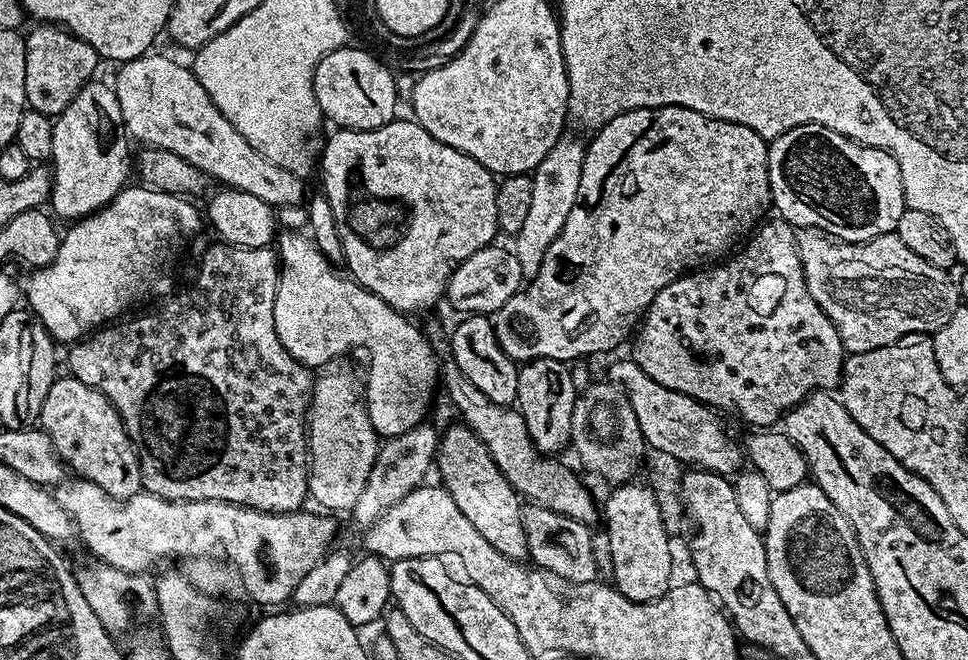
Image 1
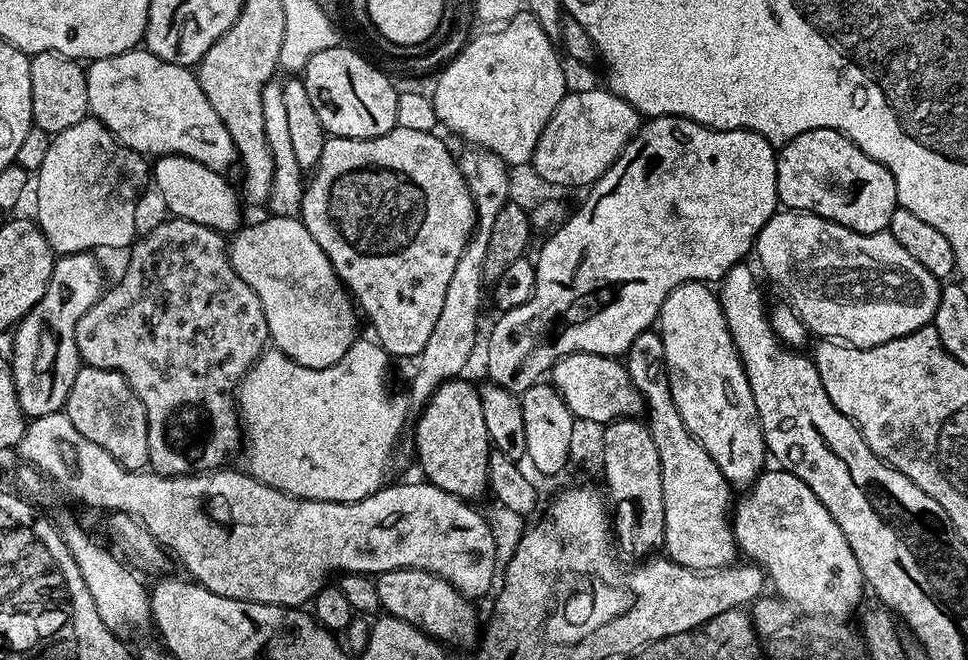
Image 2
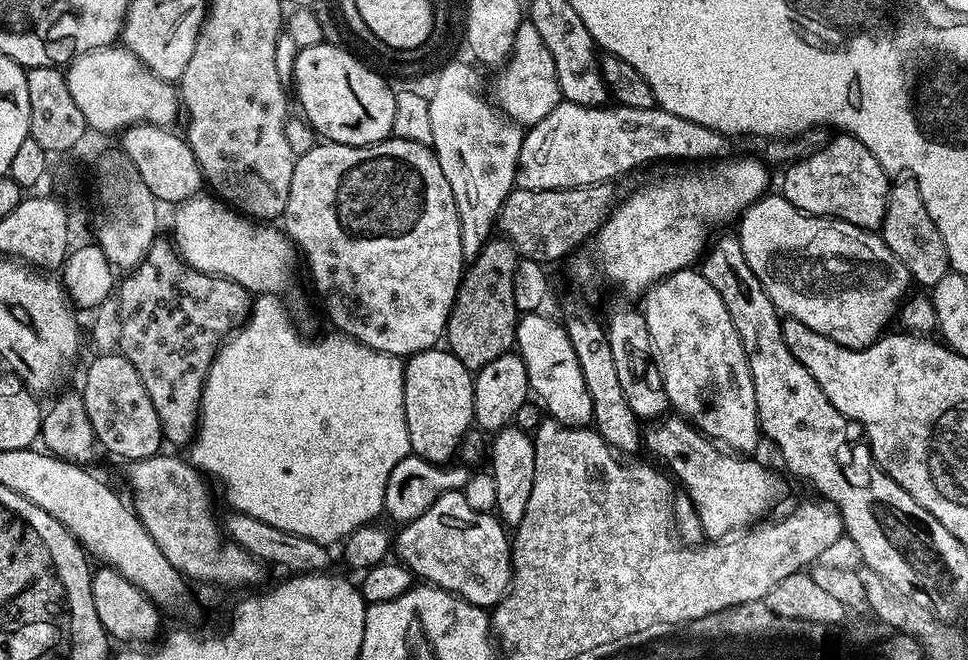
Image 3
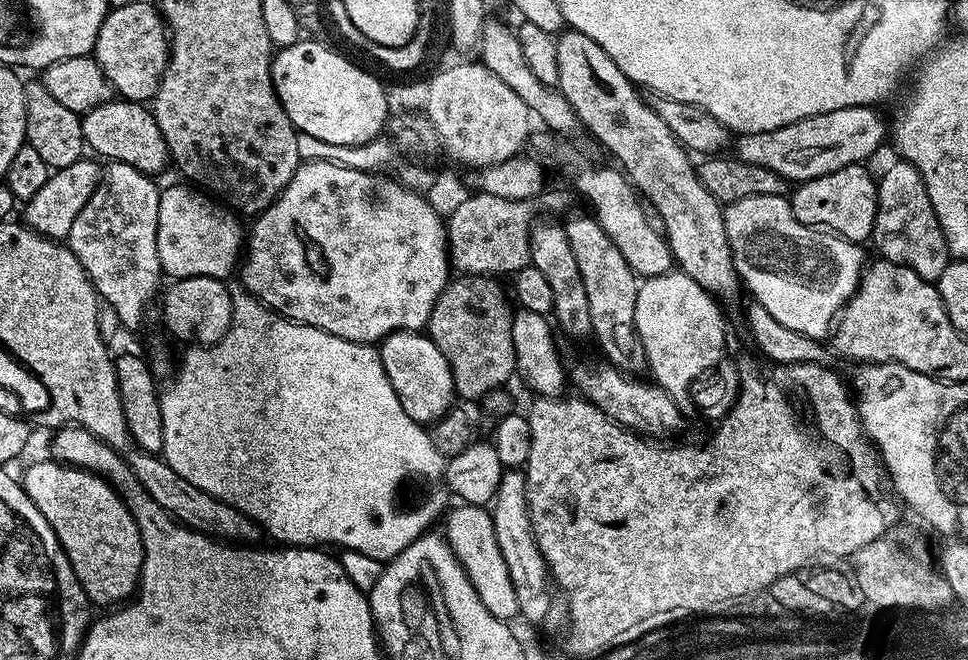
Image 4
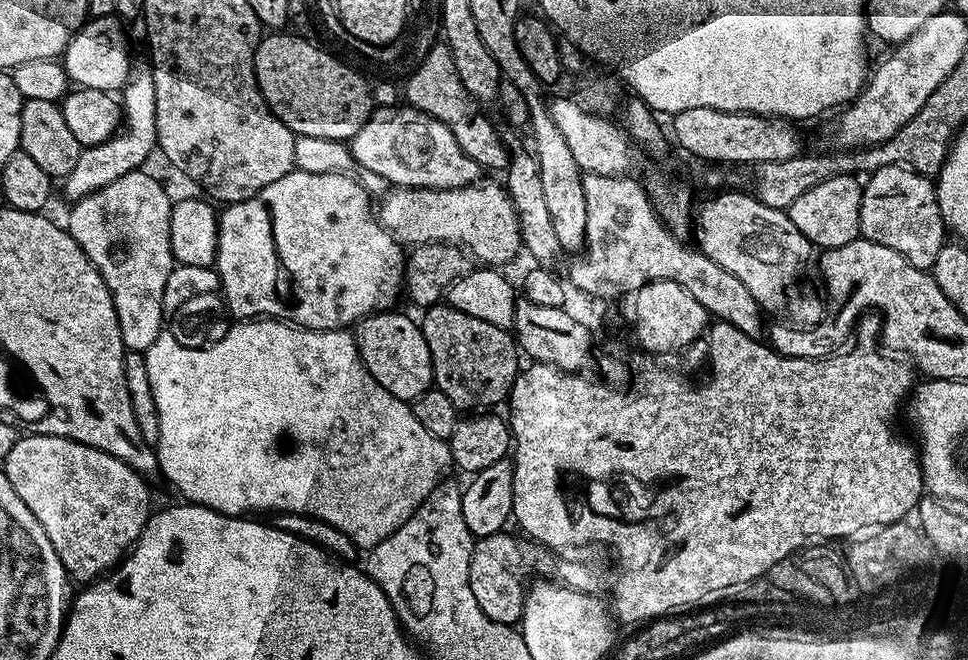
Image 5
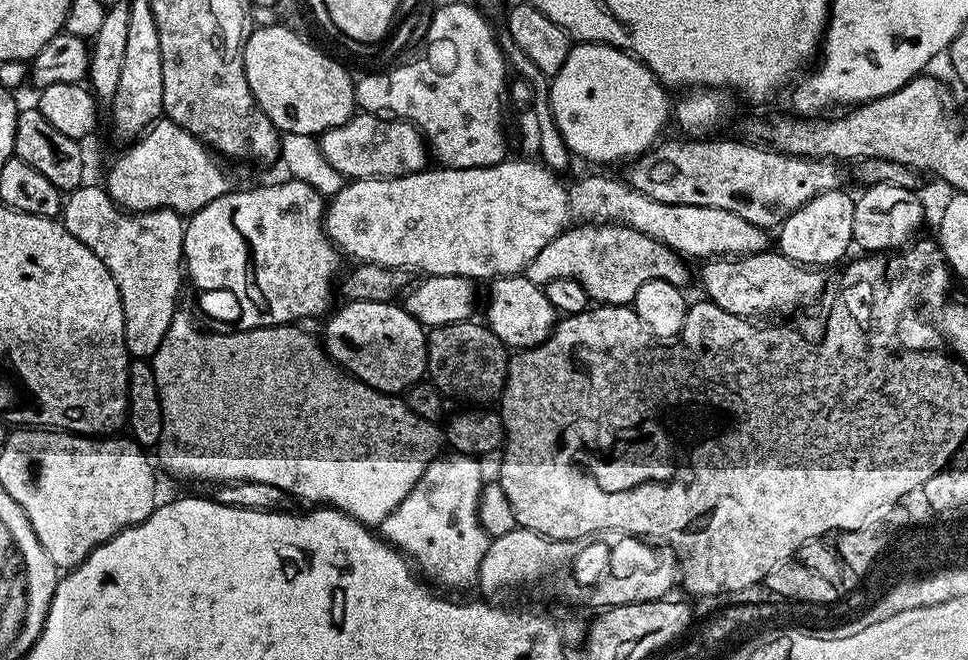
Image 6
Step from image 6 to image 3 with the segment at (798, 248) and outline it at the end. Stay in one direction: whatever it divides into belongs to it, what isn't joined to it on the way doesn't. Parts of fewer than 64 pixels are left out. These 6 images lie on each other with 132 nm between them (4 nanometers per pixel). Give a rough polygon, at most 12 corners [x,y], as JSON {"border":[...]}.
{"border":[[851,134],[787,165],[809,216],[879,229],[889,173]]}

